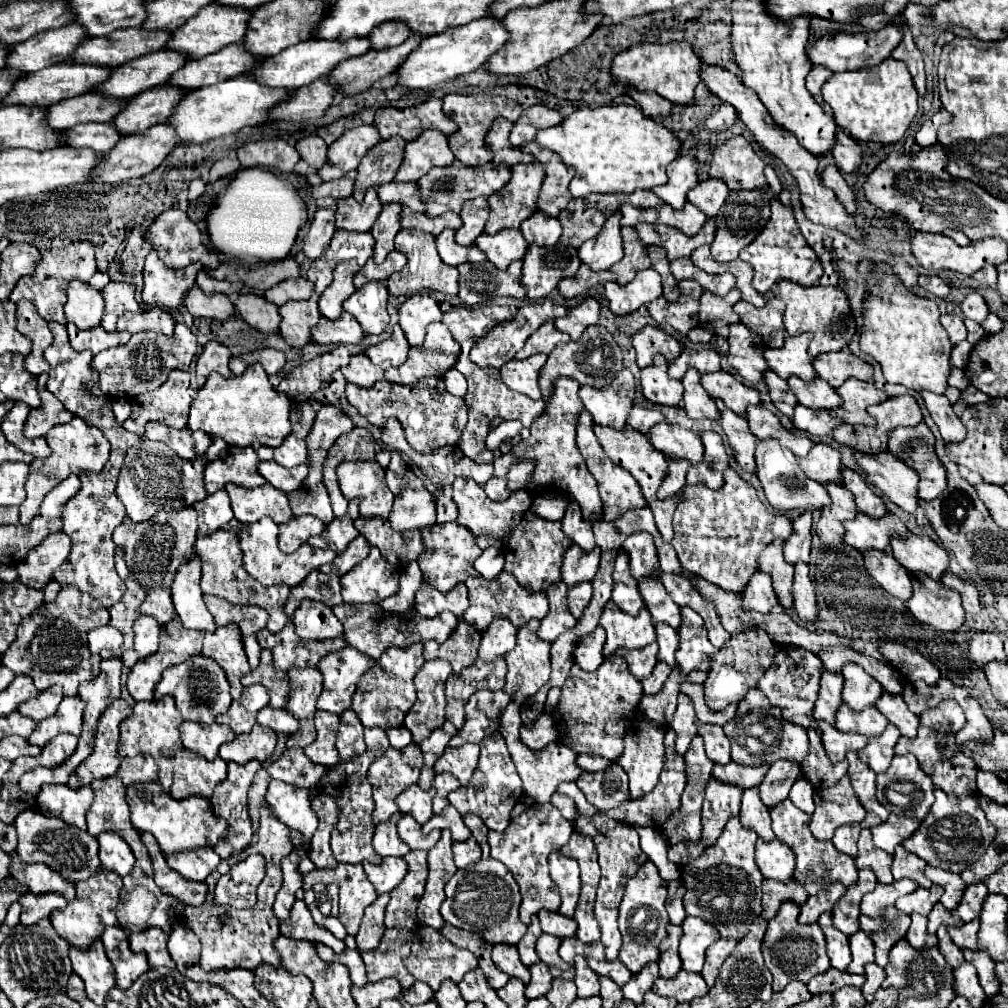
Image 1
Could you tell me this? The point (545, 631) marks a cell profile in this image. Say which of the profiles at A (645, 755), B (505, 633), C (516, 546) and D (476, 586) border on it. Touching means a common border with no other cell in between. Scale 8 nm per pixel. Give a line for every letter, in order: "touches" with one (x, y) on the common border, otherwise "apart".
A: apart
B: apart
C: touches (552, 585)
D: touches (549, 604)

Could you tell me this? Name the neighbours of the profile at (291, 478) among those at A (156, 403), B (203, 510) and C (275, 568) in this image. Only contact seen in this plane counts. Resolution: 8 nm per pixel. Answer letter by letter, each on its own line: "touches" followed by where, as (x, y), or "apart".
A: apart
B: apart
C: apart

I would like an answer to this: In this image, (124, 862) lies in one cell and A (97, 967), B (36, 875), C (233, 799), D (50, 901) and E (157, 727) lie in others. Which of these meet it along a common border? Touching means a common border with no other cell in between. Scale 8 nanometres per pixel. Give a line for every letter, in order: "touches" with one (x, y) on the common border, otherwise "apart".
A: apart
B: apart
C: apart
D: apart
E: apart

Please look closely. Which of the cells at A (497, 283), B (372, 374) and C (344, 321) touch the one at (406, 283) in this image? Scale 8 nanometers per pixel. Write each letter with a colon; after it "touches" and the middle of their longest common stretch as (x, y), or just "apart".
A: touches (458, 280)
B: apart
C: apart

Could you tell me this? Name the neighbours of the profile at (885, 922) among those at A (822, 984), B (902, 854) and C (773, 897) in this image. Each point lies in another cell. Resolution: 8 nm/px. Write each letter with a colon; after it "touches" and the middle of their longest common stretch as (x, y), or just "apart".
A: apart
B: apart
C: apart

